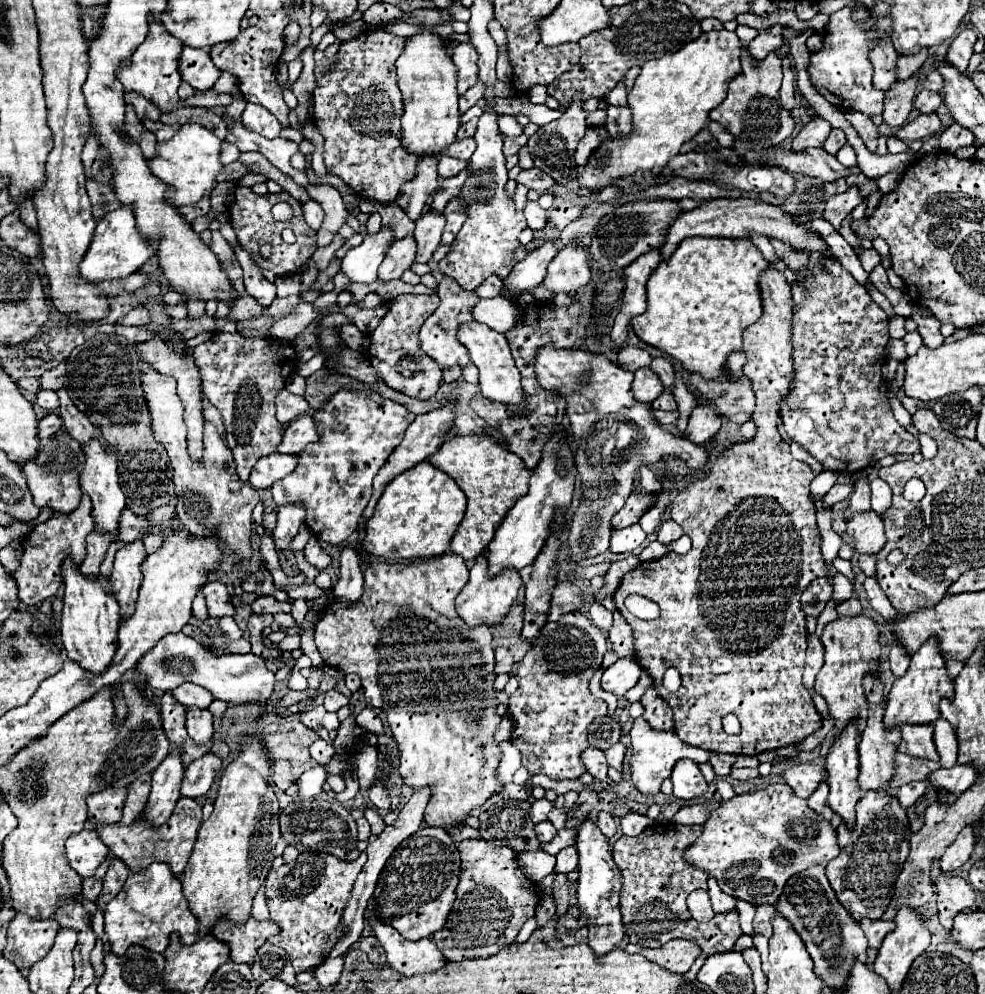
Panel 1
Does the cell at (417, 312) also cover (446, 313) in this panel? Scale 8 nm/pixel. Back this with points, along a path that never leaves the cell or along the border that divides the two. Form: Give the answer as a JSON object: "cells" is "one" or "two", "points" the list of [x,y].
{"cells":"two","points":[[437,294],[440,298],[439,307],[422,325],[419,332],[419,340],[422,351],[443,368]]}

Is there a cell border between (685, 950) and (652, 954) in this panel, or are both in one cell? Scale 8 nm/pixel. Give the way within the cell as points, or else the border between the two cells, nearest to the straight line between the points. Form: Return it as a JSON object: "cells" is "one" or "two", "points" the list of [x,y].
{"cells":"one","points":[[668,954]]}

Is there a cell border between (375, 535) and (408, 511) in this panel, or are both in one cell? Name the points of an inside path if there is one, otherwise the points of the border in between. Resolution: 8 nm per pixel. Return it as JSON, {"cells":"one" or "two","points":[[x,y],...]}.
{"cells":"one","points":[[404,532]]}

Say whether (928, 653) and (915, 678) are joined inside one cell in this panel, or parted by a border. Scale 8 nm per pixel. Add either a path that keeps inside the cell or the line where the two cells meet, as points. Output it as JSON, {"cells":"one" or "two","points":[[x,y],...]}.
{"cells":"one","points":[[914,669]]}

